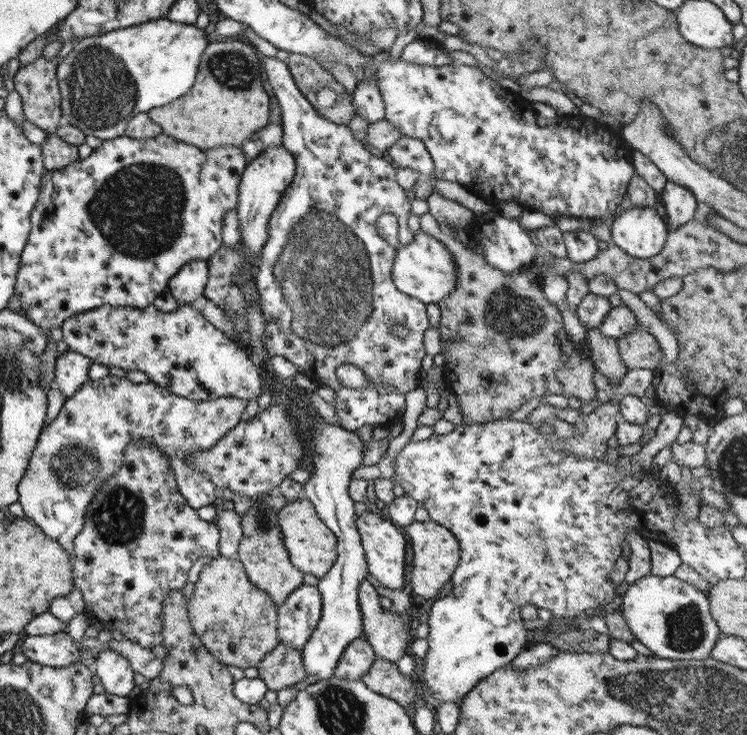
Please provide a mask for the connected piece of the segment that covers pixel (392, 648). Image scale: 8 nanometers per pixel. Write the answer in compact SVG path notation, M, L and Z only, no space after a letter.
M361 579L357 594L359 612L361 613L361 620L363 623L361 638L369 643L375 657L395 663L405 654L407 642L413 639L409 635L409 628L411 632L411 627L413 627L413 625L408 622L408 619L404 615L395 614L392 611L382 609L377 600L379 596L375 592L375 589L373 589L371 583L366 579Z

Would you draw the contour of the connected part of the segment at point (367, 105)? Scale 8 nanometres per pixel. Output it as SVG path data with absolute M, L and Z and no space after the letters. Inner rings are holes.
M375 76L368 79L362 78L355 84L352 94L355 113L367 123L374 123L384 118L385 106L383 98L379 94L379 88L375 86Z

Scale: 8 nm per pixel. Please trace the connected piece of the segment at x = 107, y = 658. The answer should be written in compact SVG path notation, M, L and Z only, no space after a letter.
M101 650L95 655L96 668L94 674L99 678L99 682L106 694L117 697L129 697L136 691L133 681L132 668L117 651Z

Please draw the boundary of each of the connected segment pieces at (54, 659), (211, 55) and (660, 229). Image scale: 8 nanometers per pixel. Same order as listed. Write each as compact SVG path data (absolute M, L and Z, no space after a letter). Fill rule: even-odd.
M63 631L26 636L25 639L19 641L15 650L22 652L31 662L55 668L69 666L78 661L79 657L77 645Z
M242 38L211 42L204 48L195 73L195 80L187 94L169 104L151 108L146 113L151 122L158 124L163 134L175 141L195 145L195 148L219 148L219 146L241 146L253 132L267 126L269 122L269 100L260 80L262 63L256 49Z
M652 207L625 210L609 224L611 244L633 259L649 259L664 246L668 229Z

